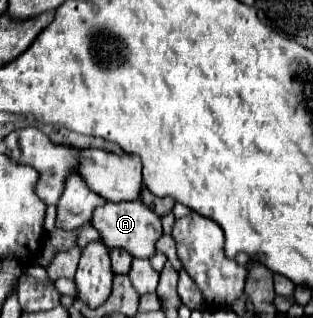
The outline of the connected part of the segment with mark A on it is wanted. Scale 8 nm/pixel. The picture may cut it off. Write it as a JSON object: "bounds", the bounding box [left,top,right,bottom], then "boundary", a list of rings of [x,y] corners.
{"bounds":[92,199,162,273],"boundary":[[[140,199],[136,201],[120,201],[120,203],[104,203],[102,207],[96,207],[92,225],[100,231],[104,245],[110,247],[122,247],[122,249],[110,249],[112,259],[112,271],[114,273],[128,273],[132,265],[132,257],[152,257],[156,253],[156,241],[162,237],[162,221],[160,217],[150,211]]]}

